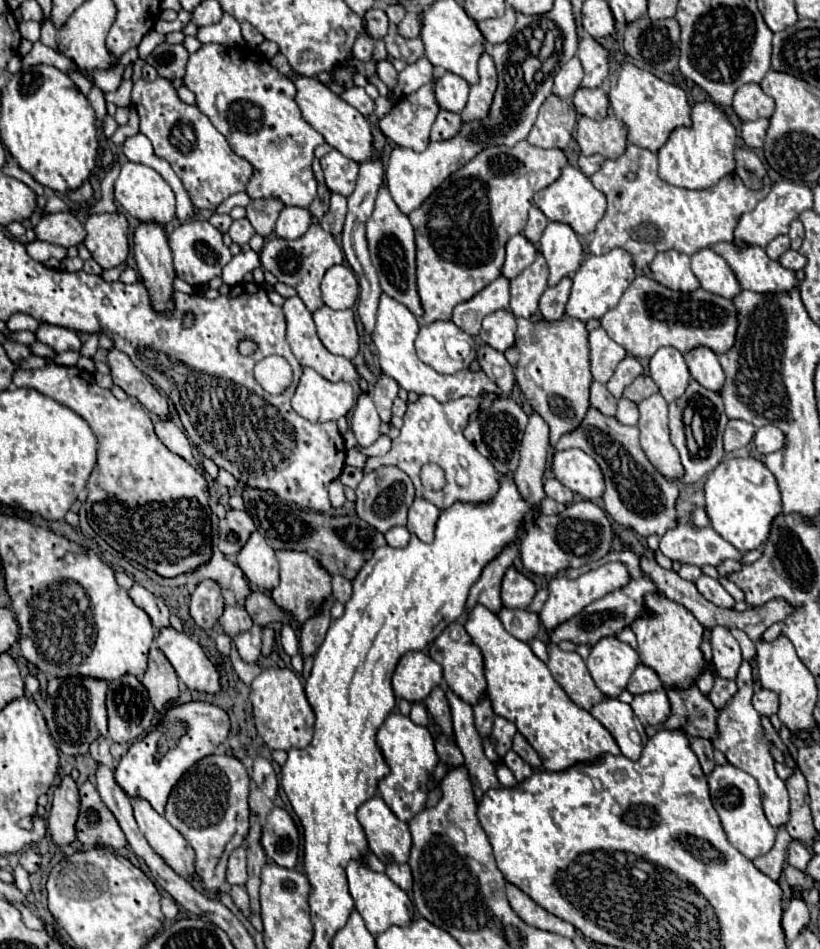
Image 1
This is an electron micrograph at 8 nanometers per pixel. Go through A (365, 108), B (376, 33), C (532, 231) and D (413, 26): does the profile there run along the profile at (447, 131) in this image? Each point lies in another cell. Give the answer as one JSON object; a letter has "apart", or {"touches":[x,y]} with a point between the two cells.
{"A":"apart","B":"apart","C":"apart","D":"apart"}

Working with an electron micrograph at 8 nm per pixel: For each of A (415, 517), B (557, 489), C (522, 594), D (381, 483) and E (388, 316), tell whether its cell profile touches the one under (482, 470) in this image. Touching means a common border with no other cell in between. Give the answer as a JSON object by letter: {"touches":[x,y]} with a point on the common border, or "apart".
{"A":{"touches":[429,501]},"B":"apart","C":"apart","D":{"touches":[400,469]},"E":{"touches":[453,399]}}

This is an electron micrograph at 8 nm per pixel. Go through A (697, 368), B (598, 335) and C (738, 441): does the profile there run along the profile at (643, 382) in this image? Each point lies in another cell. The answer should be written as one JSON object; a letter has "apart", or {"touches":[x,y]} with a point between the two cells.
{"A":"apart","B":"apart","C":"apart"}

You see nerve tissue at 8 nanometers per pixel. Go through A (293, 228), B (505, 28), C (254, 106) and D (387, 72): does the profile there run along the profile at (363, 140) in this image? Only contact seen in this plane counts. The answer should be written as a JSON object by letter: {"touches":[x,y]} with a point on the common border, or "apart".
{"A":"apart","B":"apart","C":{"touches":[302,114]},"D":"apart"}

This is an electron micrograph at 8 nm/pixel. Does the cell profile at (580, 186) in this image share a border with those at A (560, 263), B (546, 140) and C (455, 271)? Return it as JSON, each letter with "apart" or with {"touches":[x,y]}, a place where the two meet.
{"A":{"touches":[568,225]},"B":"apart","C":{"touches":[550,184]}}

